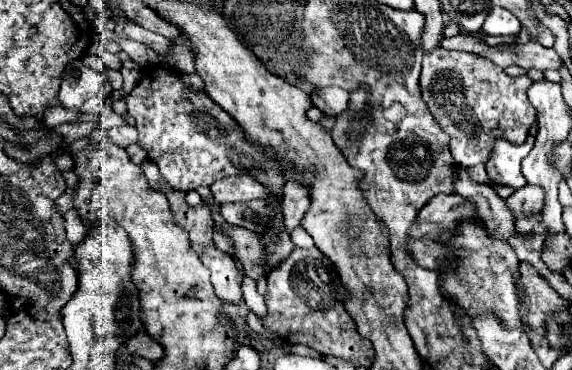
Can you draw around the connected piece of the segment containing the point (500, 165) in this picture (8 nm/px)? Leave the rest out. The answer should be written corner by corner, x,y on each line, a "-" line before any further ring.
528,135
522,145
514,145
508,139
496,139
492,147
492,155
486,161
486,173
492,181
510,185
520,189
526,185
526,179
520,171
520,161
530,153
534,147
534,137

